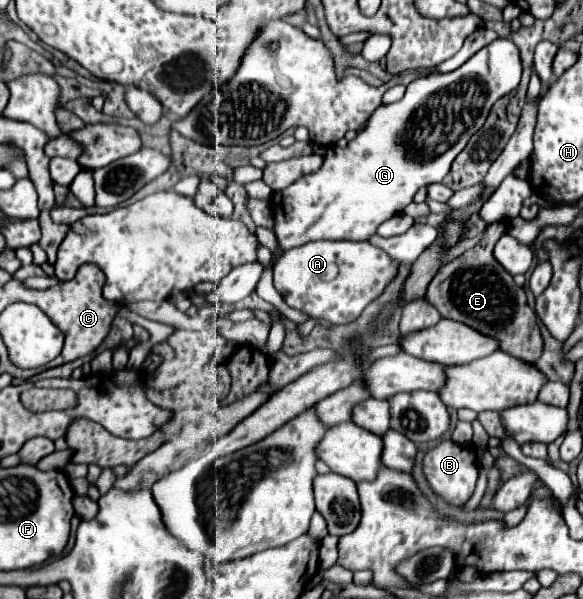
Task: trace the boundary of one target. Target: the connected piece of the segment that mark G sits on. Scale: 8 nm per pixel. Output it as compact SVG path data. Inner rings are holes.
M496 39L492 45L488 45L488 47L484 47L482 51L478 51L470 61L466 61L462 67L458 67L458 69L452 71L452 73L430 73L430 75L426 75L426 77L414 79L414 81L406 87L406 95L404 95L400 101L390 103L390 105L382 105L382 107L378 107L378 109L372 113L372 117L370 117L370 121L366 123L366 127L364 127L362 131L358 131L358 137L356 137L354 141L350 141L346 149L340 149L340 147L336 147L336 145L330 147L328 153L326 153L326 157L324 157L324 165L322 165L316 173L310 173L310 175L306 175L304 179L298 179L298 181L292 183L290 187L286 187L284 191L272 195L270 203L272 203L272 211L274 211L274 233L276 233L278 241L280 241L280 247L282 247L282 249L292 249L292 247L304 245L304 243L308 243L308 241L320 241L320 239L330 239L330 241L340 241L340 239L366 241L370 235L376 233L376 227L378 227L382 221L390 219L392 215L396 215L398 211L402 211L408 203L412 203L412 197L414 197L414 193L416 193L420 187L430 185L430 183L440 183L440 181L446 177L446 173L450 171L450 165L452 165L452 161L456 159L456 155L466 147L468 139L484 125L490 107L492 107L500 97L508 95L512 89L518 87L520 75L522 75L522 63L520 63L520 51L518 51L518 47L516 47L510 39Z

